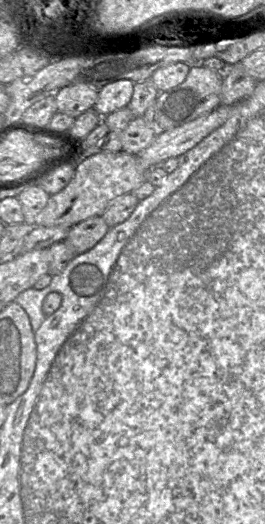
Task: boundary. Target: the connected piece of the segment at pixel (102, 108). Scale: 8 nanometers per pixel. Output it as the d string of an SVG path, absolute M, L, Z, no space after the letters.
M128 79L117 80L106 84L99 90L93 109L101 116L127 106L133 94L134 82Z

